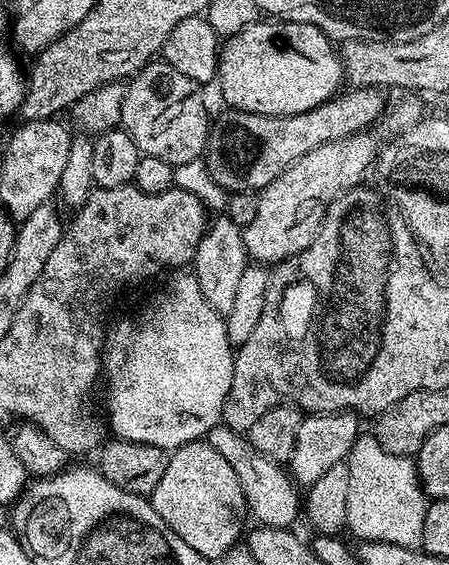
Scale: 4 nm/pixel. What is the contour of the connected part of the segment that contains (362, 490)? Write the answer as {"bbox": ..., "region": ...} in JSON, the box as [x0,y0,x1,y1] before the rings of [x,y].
{"bbox":[345,433,429,548],"region":[[[363,433],[355,440],[345,462],[349,469],[346,530],[352,531],[359,541],[422,548],[429,500],[419,481],[414,458],[389,453],[376,441],[374,434]]]}

